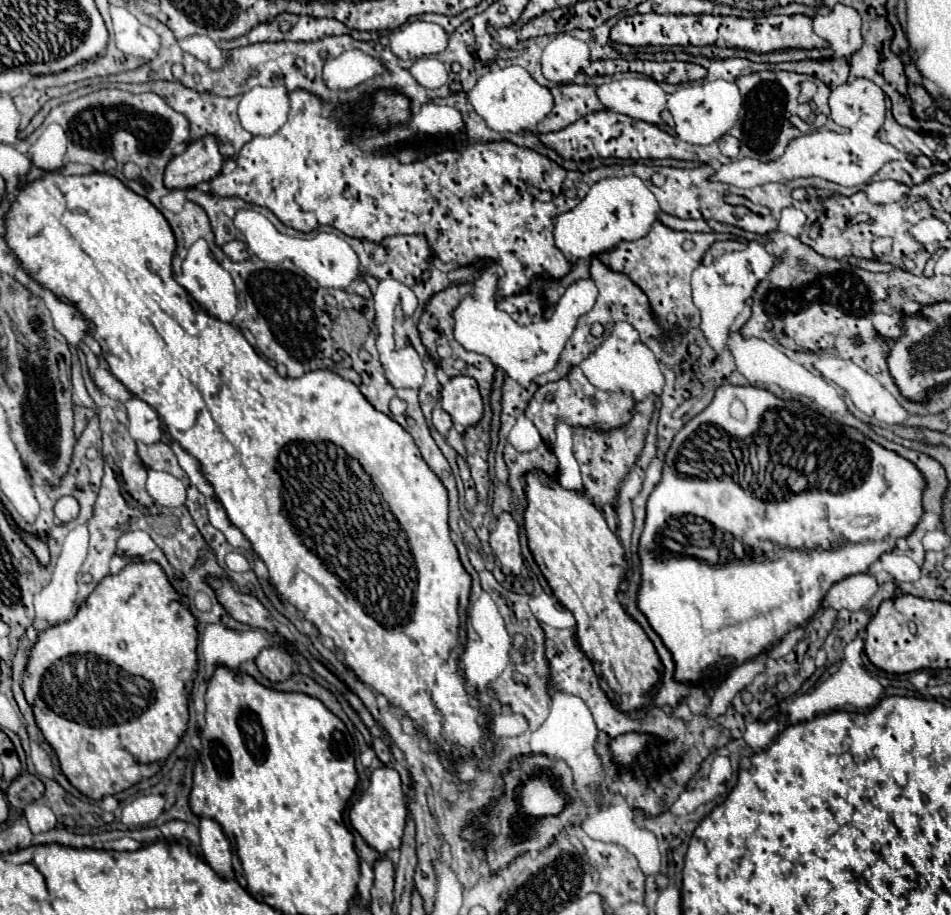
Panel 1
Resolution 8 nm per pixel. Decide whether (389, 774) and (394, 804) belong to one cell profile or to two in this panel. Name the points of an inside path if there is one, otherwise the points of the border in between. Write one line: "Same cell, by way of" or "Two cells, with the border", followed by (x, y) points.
Same cell, by way of (395, 789)

